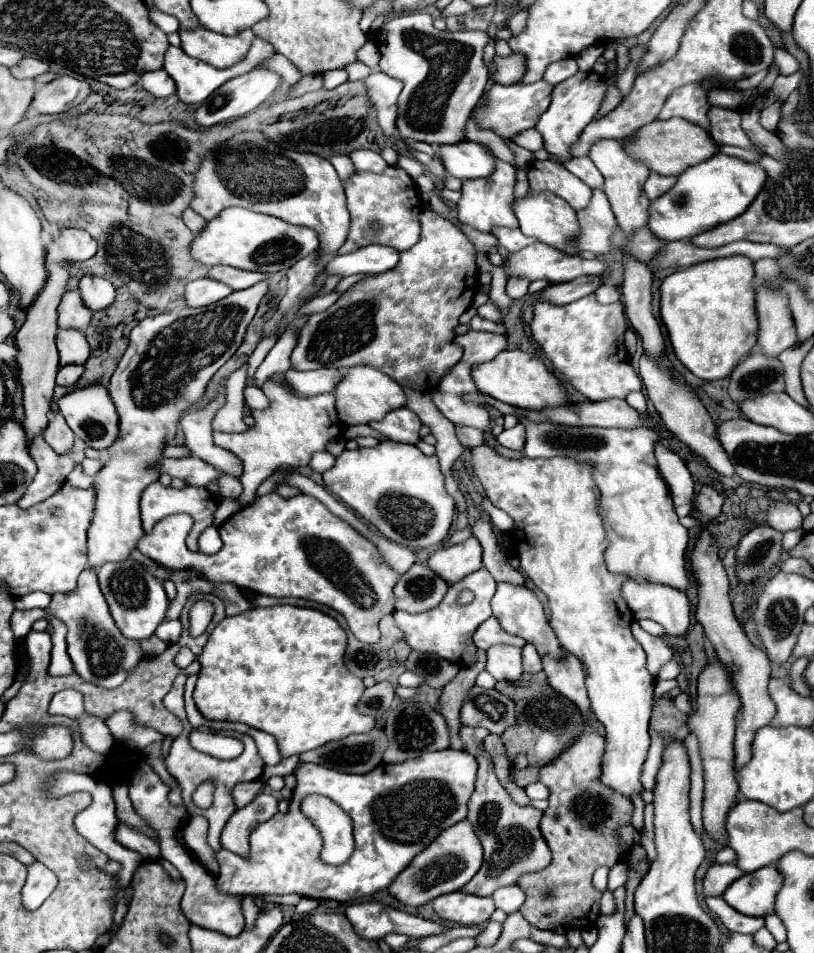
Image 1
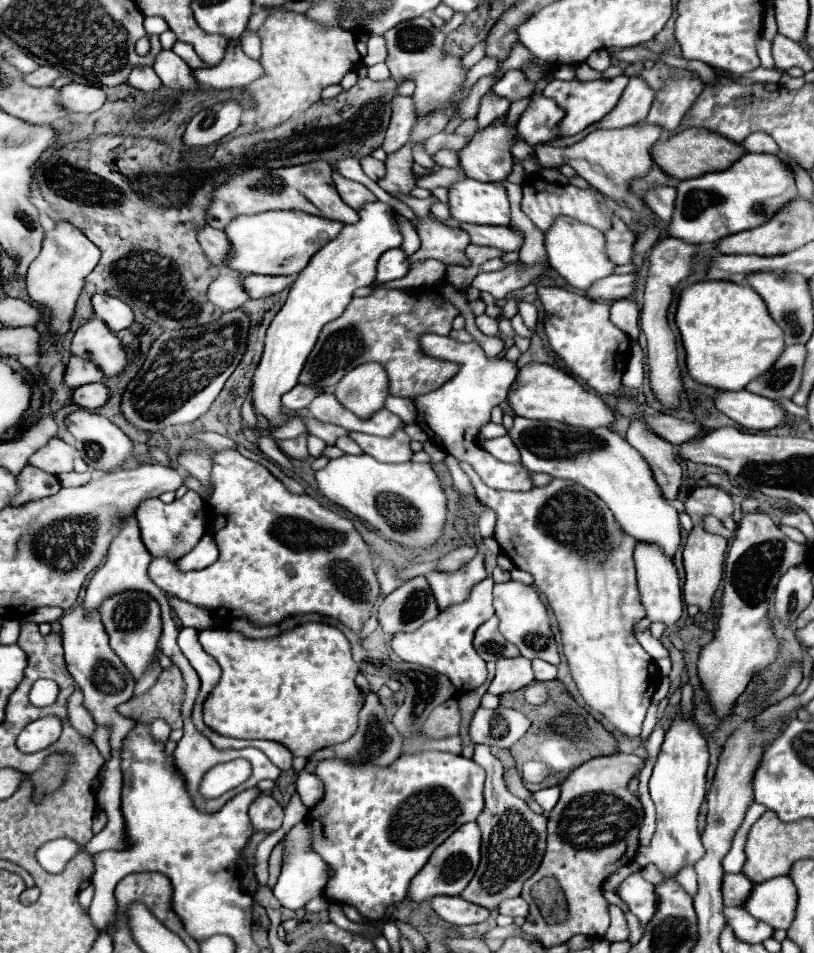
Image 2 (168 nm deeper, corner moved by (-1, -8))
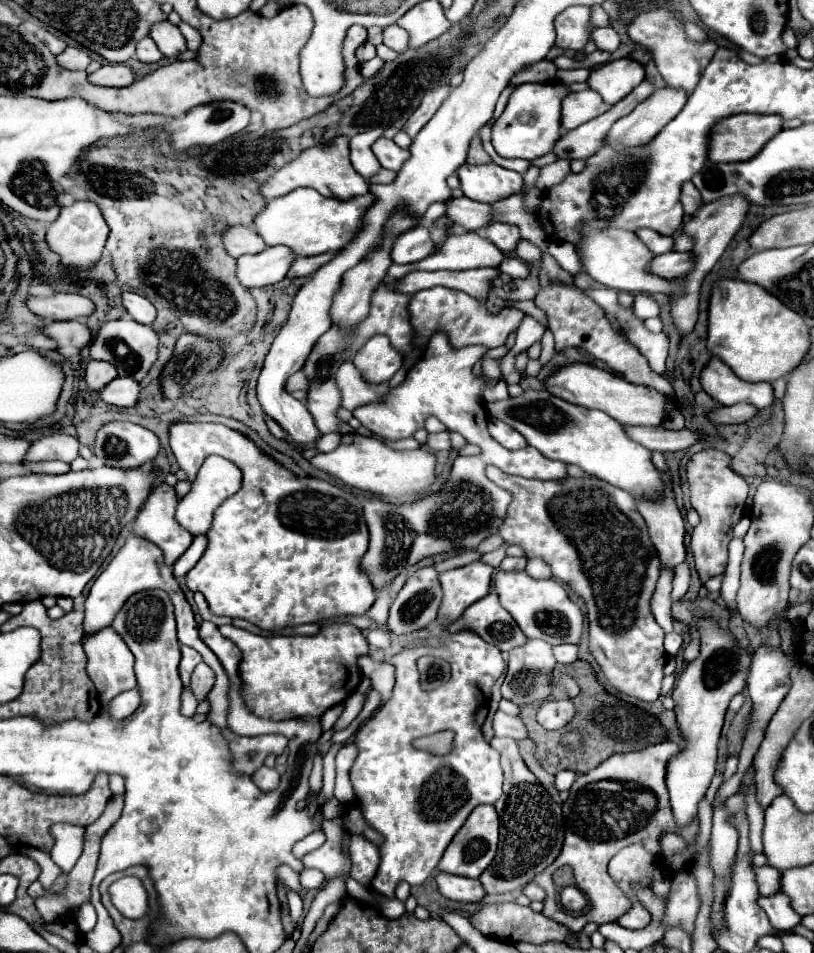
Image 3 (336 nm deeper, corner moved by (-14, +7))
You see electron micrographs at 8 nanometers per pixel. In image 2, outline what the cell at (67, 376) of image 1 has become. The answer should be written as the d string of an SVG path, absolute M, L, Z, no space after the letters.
M103 382L83 384L83 388L73 390L73 402L81 408L95 410L107 402L107 386Z

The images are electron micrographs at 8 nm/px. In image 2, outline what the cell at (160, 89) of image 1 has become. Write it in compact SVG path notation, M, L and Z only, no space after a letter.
M151 66L145 68L135 68L127 80L129 84L133 84L133 88L143 90L143 92L155 92L161 88L161 80L155 74L155 70Z

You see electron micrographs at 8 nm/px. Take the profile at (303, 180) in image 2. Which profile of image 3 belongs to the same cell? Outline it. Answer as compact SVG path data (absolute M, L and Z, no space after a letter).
M338 137L328 145L316 145L306 149L294 161L276 171L274 177L270 177L270 181L262 187L262 193L264 197L272 199L286 195L298 187L312 187L324 197L336 197L336 199L350 199L354 195L368 193L368 183L364 181L364 177L360 177L360 173L356 173L356 169L352 169L348 137Z

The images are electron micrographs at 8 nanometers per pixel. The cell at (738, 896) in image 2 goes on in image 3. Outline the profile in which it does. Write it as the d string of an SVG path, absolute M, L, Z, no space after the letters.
M770 865L756 867L756 881L760 887L760 895L772 895L780 891L780 871L772 869Z

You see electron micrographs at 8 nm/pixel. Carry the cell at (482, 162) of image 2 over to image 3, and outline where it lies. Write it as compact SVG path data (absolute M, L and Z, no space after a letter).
M560 81L550 83L524 83L520 85L508 99L504 113L498 117L492 127L492 145L500 157L520 157L520 159L536 159L544 153L550 153L556 141L562 137L560 111L562 99L570 93L570 89Z

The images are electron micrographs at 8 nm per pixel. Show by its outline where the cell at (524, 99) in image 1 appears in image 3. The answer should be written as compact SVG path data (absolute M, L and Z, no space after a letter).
M580 91L580 93L570 93L562 101L562 127L566 131L576 129L578 125L588 123L592 117L598 117L600 113L606 113L612 105L604 103L602 97L592 91Z

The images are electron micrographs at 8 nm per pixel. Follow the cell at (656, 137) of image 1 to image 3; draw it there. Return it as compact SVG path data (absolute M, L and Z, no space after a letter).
M734 115L724 121L720 121L712 129L710 137L710 151L708 159L716 163L738 163L738 161L748 161L752 155L756 155L762 145L766 145L776 133L782 131L782 117L774 115Z

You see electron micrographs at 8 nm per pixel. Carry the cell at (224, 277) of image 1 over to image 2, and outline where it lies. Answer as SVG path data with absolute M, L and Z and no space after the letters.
M249 274L241 278L243 290L251 296L251 298L263 298L263 296L273 296L277 292L281 292L283 288L287 288L293 282L295 276L257 276L257 274Z

